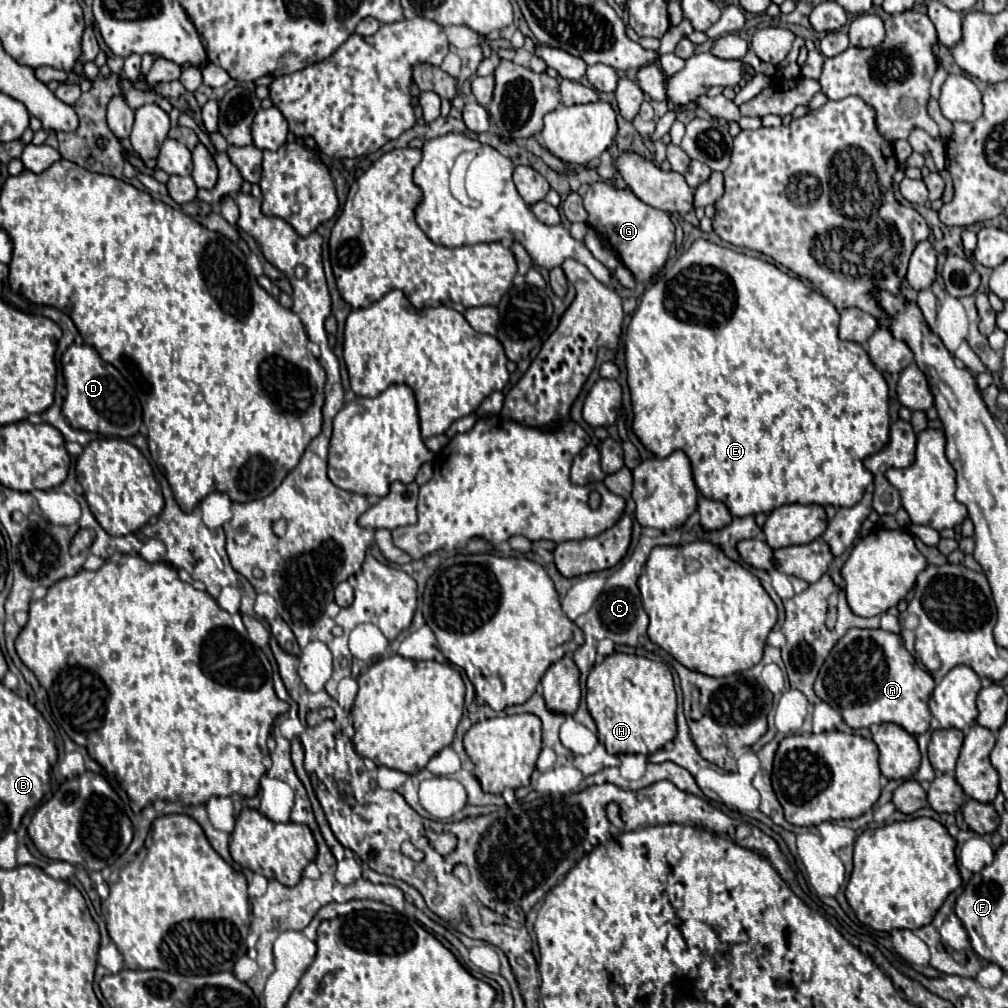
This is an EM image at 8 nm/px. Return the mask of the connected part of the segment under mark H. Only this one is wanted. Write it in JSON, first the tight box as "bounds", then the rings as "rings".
{"bounds":[586,652,676,756],"rings":[[[615,652],[592,668],[586,688],[588,712],[598,726],[600,742],[610,754],[648,756],[676,736],[676,692],[672,672],[664,662]]]}

